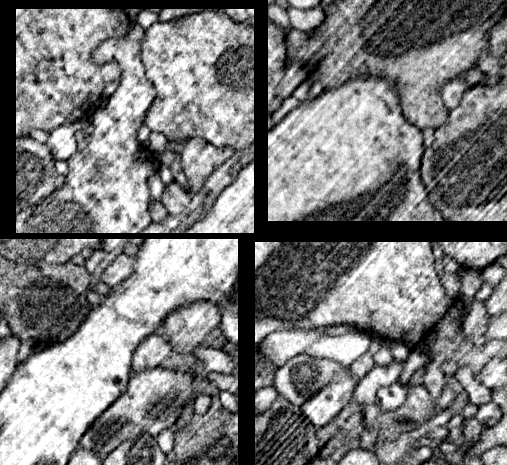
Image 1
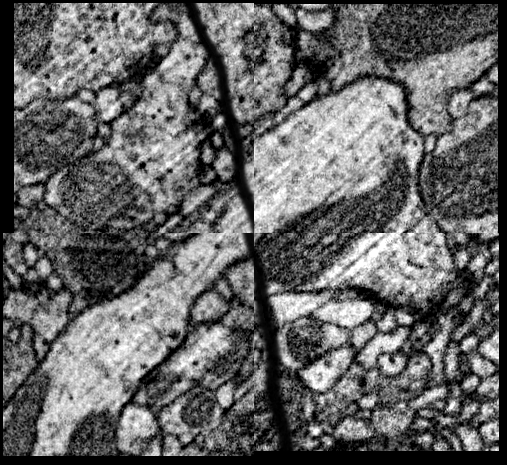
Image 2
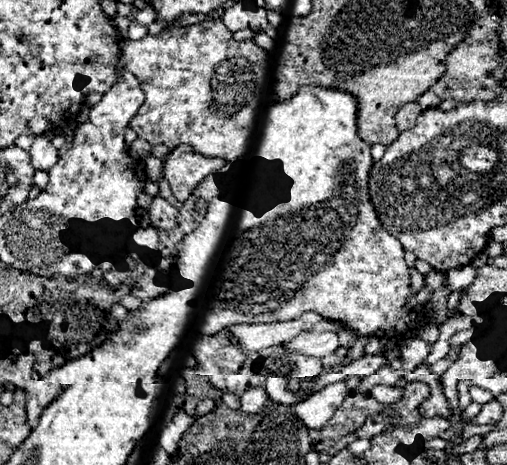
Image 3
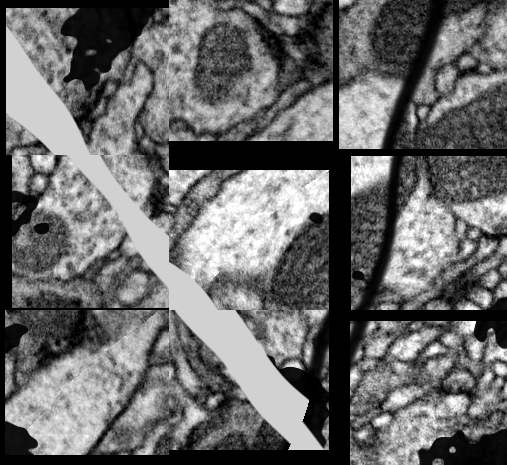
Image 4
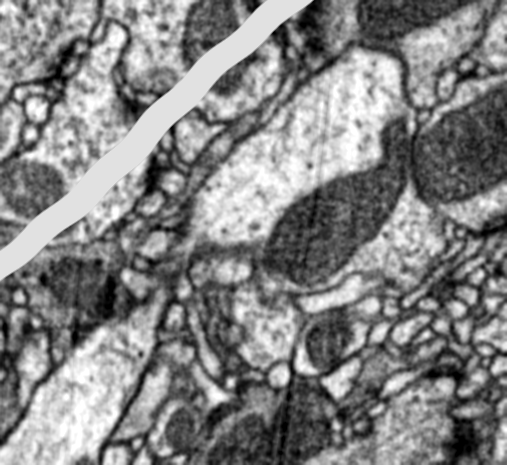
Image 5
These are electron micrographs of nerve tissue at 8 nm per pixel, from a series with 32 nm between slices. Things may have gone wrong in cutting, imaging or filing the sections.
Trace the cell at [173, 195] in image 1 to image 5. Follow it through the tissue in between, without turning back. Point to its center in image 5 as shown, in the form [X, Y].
[170, 181]

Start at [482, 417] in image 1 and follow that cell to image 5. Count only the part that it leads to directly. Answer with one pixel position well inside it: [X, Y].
[500, 365]

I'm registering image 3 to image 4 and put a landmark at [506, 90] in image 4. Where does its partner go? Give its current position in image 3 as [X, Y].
[466, 128]

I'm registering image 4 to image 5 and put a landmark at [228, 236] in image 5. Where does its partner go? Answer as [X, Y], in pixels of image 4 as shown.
[240, 261]

